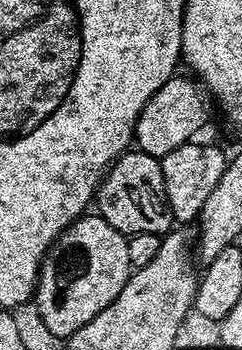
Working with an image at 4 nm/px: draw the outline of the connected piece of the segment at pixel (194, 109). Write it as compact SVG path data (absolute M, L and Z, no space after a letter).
M173 76L165 85L157 88L157 92L153 92L153 96L149 96L145 108L141 108L141 112L137 116L134 145L141 153L147 153L149 156L160 160L169 152L173 152L173 148L181 148L185 143L192 141L196 137L195 133L207 122L207 102L209 106L209 98L204 87L194 77L179 77Z

